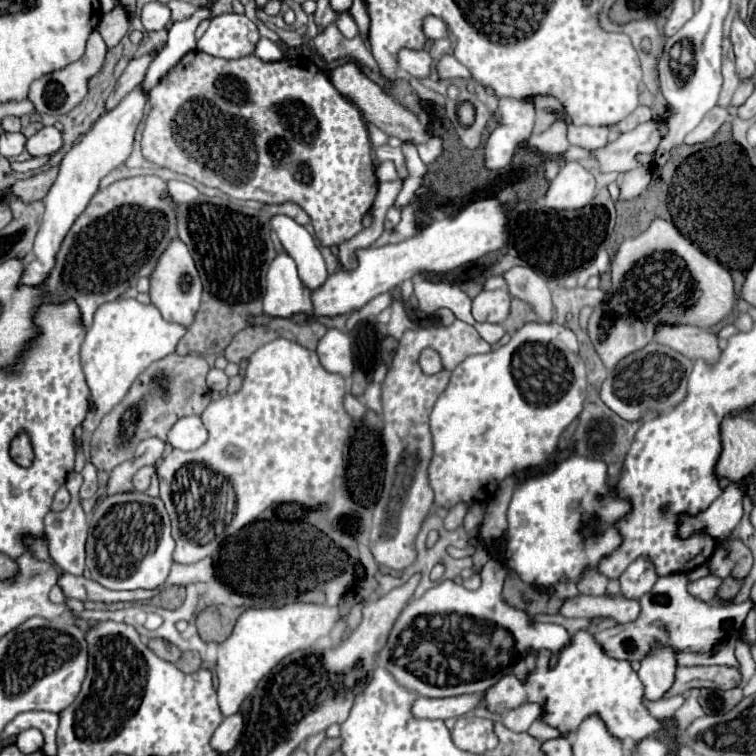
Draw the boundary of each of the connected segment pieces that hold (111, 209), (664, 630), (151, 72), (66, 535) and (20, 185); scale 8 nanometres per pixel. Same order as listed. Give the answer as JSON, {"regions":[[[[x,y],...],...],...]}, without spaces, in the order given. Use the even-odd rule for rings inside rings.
{"regions":[[[[133,176],[117,180],[91,198],[89,206],[71,226],[71,232],[63,238],[59,256],[55,258],[55,268],[51,270],[51,276],[47,276],[47,292],[51,292],[51,300],[75,300],[83,316],[83,326],[89,328],[99,304],[117,300],[129,286],[137,286],[139,278],[151,276],[159,256],[175,238],[177,216],[167,182],[159,176]]],[[[669,574],[657,578],[651,592],[647,592],[641,602],[641,614],[635,622],[617,624],[609,630],[597,632],[595,638],[603,646],[605,654],[619,660],[643,660],[655,646],[673,648],[679,666],[709,666],[725,664],[739,666],[733,650],[735,642],[741,638],[743,620],[751,608],[751,600],[743,604],[707,604],[687,592],[685,574]],[[697,632],[703,632],[703,644],[697,642]]],[[[199,8],[191,18],[181,20],[181,22],[173,22],[169,26],[169,36],[165,46],[161,48],[161,52],[155,56],[155,60],[151,62],[151,68],[147,70],[147,76],[141,82],[141,88],[145,92],[149,92],[187,52],[195,50],[195,30],[199,26],[201,20],[211,18],[209,10]]],[[[71,472],[67,476],[67,490],[71,494],[71,502],[63,512],[49,512],[45,516],[45,534],[49,538],[49,554],[53,558],[53,562],[57,564],[59,570],[69,572],[69,574],[83,574],[85,570],[85,538],[87,538],[87,514],[81,508],[81,500],[79,500],[79,488],[83,484],[81,474]]],[[[51,166],[49,170],[37,174],[37,176],[31,176],[31,178],[25,178],[25,180],[17,180],[13,186],[9,186],[7,190],[7,196],[19,196],[19,200],[23,202],[39,202],[47,196],[51,184],[55,182],[57,178],[57,170],[59,166]]]]}

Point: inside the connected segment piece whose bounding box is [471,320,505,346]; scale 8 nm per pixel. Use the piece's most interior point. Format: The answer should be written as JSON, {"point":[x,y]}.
{"point":[492,333]}

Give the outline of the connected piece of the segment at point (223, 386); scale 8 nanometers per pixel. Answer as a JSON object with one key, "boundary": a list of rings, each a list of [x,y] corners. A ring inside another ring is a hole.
{"boundary":[[[211,368],[209,374],[207,374],[207,386],[211,390],[217,390],[219,394],[225,394],[227,392],[227,384],[229,384],[229,378],[223,370],[217,370],[217,368]]]}

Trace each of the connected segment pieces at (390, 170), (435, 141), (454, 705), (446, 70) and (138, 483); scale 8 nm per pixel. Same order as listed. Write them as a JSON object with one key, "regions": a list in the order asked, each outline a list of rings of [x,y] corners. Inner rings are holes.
{"regions":[[[[391,160],[381,162],[381,164],[377,166],[377,178],[379,178],[381,182],[387,182],[387,180],[399,180],[399,174],[397,174],[395,164],[393,164]]],[[[429,138],[425,144],[419,146],[419,156],[425,164],[431,164],[439,154],[441,154],[441,140],[439,138]]],[[[483,694],[473,696],[455,696],[455,698],[425,698],[417,696],[415,704],[411,706],[411,714],[415,718],[429,718],[429,720],[447,720],[453,716],[463,716],[475,710],[483,700]]],[[[443,56],[439,62],[437,62],[437,70],[441,74],[441,78],[465,78],[469,80],[469,70],[459,64],[453,56]]],[[[143,466],[143,468],[133,476],[133,486],[135,486],[135,490],[137,490],[137,492],[147,492],[153,474],[155,474],[155,466]]]]}

